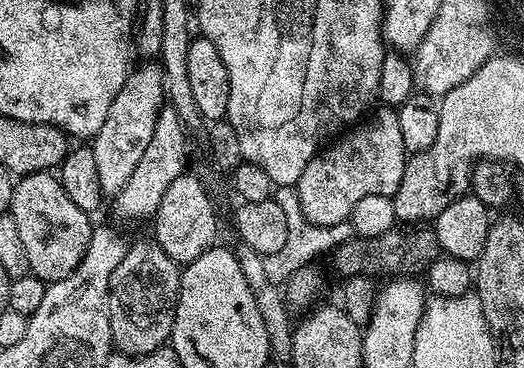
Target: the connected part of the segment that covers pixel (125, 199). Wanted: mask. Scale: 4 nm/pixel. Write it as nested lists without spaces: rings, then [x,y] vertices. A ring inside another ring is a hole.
[[[163,105],[162,111],[156,116],[156,128],[152,131],[152,141],[148,143],[144,156],[140,156],[140,161],[132,171],[132,177],[128,179],[128,184],[124,184],[122,191],[115,195],[114,208],[122,219],[153,217],[160,206],[164,192],[168,192],[168,184],[172,184],[176,176],[187,173],[186,137],[188,137],[188,131],[185,122],[180,120],[173,106]]]

